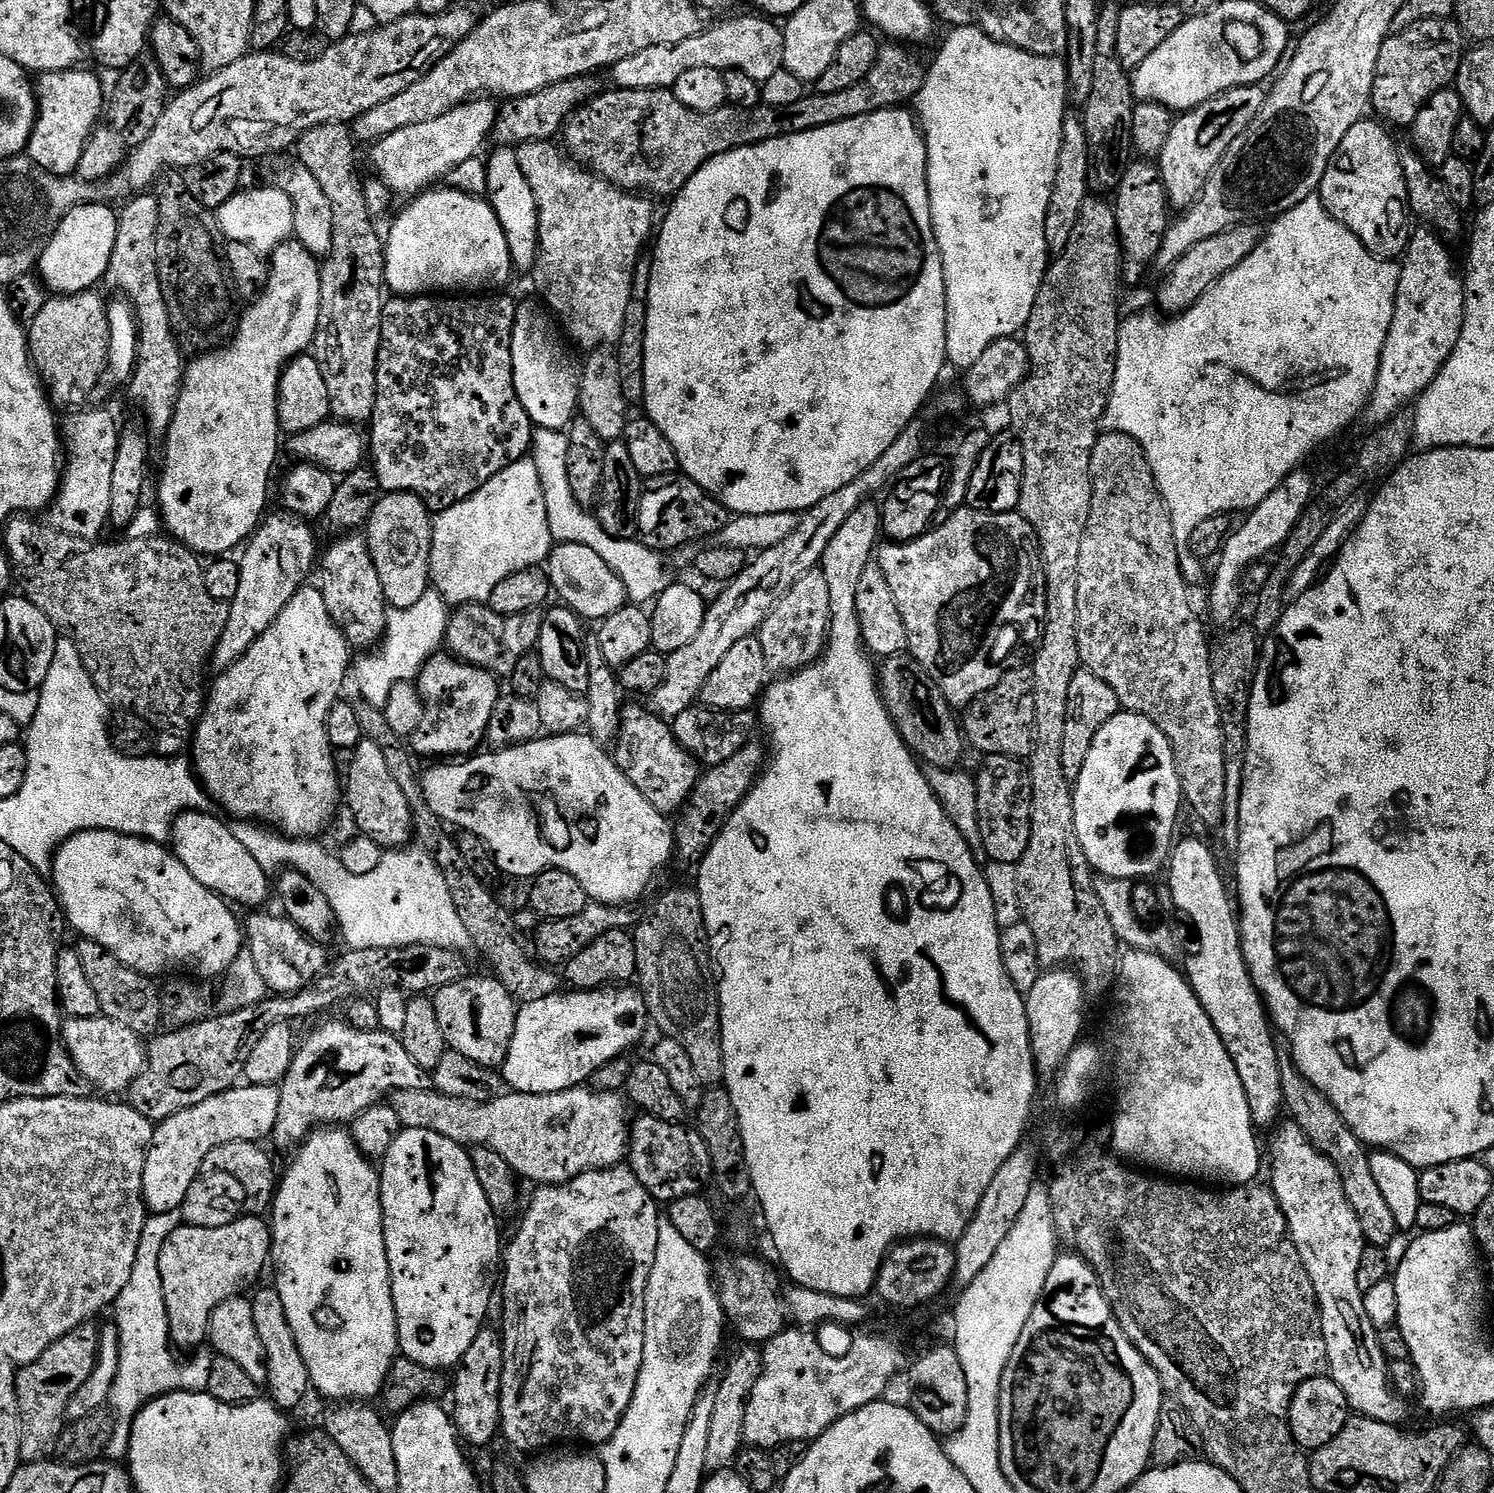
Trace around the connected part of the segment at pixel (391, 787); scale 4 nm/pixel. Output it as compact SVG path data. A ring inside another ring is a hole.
M367 739L351 753L352 761L346 772L346 804L356 815L356 824L363 835L368 836L385 850L406 849L414 840L411 804L402 792L402 787L394 780L394 775L386 766L382 750Z

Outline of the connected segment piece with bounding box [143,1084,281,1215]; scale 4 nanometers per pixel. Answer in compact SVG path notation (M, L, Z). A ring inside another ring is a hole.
M242 1084L225 1092L210 1096L205 1102L196 1103L192 1108L184 1108L170 1118L161 1121L152 1131L148 1151L145 1152L143 1166L143 1196L145 1207L155 1215L181 1209L185 1196L203 1171L204 1160L218 1146L236 1141L259 1143L271 1137L278 1117L280 1089L271 1084Z

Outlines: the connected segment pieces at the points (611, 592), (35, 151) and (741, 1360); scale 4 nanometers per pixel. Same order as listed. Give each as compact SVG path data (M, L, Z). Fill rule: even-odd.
M557 543L546 561L546 571L555 595L560 595L564 599L561 601L585 621L603 622L610 614L625 607L628 600L628 587L620 575L598 558L590 546Z
M92 70L87 76L68 76L64 72L64 80L52 80L52 84L48 84L48 88L52 88L52 100L48 100L48 108L56 108L56 112L38 112L43 116L44 124L35 121L40 132L32 129L32 140L26 149L27 155L37 167L59 177L70 176L86 156L84 147L100 115L103 117L106 112L106 88L104 92L97 76Z
M744 1346L742 1350L728 1364L720 1385L714 1391L712 1402L712 1417L710 1418L710 1438L706 1442L706 1462L712 1472L723 1472L735 1465L736 1457L742 1451L746 1439L744 1419L748 1395L754 1390L754 1382L762 1371L762 1352L756 1346ZM741 1443L741 1444L740 1444Z

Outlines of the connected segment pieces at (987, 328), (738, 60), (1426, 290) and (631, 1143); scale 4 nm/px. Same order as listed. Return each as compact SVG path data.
M957 27L948 36L944 49L936 56L932 68L927 69L924 84L920 87L920 95L914 104L914 112L918 117L918 127L924 137L926 154L928 155L928 197L930 198L930 214L936 245L940 251L940 261L946 282L946 306L948 321L946 322L947 363L961 370L972 368L982 354L998 339L1015 337L1028 327L1028 319L1036 300L1040 296L1044 273L1050 267L1050 251L1047 246L1046 220L1047 206L1051 191L1054 190L1055 174L1058 171L1058 156L1062 150L1064 106L1068 101L1068 69L1059 55L1039 56L1028 52L1000 38L993 38L979 27Z
M740 16L737 20L724 20L717 28L702 30L696 36L687 36L677 44L650 46L636 52L613 69L616 84L622 88L667 88L671 89L691 68L732 69L763 82L784 67L784 33L779 23L758 16Z
M1429 227L1412 232L1401 261L1395 312L1377 372L1377 391L1419 397L1458 344L1464 325L1463 281L1454 274L1445 241Z
M640 1114L637 1117L630 1124L630 1135L626 1140L626 1160L638 1182L646 1186L648 1193L657 1202L671 1202L683 1196L697 1195L704 1179L709 1179L709 1169L712 1167L699 1131L692 1129L691 1132L690 1129L683 1128L683 1123L663 1120L657 1116Z

